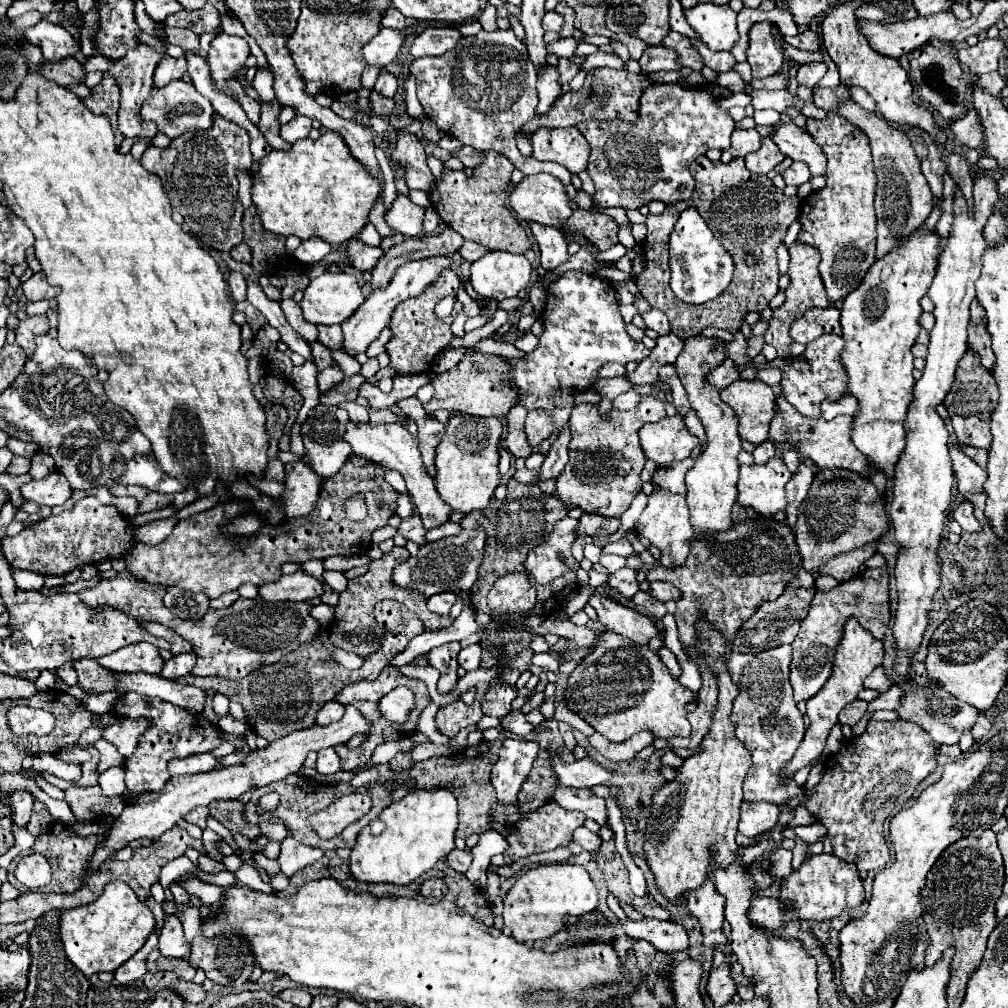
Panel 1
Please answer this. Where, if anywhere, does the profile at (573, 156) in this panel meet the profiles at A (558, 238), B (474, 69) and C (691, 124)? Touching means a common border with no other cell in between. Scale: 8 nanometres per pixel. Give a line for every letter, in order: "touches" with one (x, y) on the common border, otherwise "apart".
A: apart
B: touches (553, 161)
C: touches (587, 143)

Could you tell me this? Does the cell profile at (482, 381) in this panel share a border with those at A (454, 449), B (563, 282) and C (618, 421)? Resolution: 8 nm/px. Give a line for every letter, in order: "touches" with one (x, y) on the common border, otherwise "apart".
A: touches (479, 416)
B: touches (516, 391)
C: apart

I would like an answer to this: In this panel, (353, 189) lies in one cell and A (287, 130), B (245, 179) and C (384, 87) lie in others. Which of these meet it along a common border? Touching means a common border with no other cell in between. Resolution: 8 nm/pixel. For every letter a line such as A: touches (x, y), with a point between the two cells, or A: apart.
A: touches (299, 139)
B: touches (251, 188)
C: apart

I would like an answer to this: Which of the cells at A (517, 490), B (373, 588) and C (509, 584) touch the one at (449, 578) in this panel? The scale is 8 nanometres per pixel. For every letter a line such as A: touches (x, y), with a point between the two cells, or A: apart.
A: touches (484, 550)
B: touches (405, 586)
C: apart

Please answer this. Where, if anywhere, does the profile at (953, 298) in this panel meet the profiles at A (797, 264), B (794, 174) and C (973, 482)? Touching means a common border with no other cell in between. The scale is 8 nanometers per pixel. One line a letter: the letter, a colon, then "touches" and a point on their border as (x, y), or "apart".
A: apart
B: apart
C: touches (952, 467)

